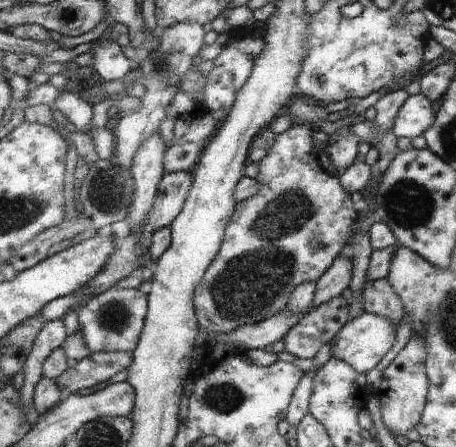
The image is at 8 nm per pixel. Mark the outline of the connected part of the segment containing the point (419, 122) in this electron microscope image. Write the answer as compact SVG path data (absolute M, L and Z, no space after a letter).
M421 93L411 96L396 116L392 131L398 137L417 139L437 122L438 113L433 111L433 103Z

